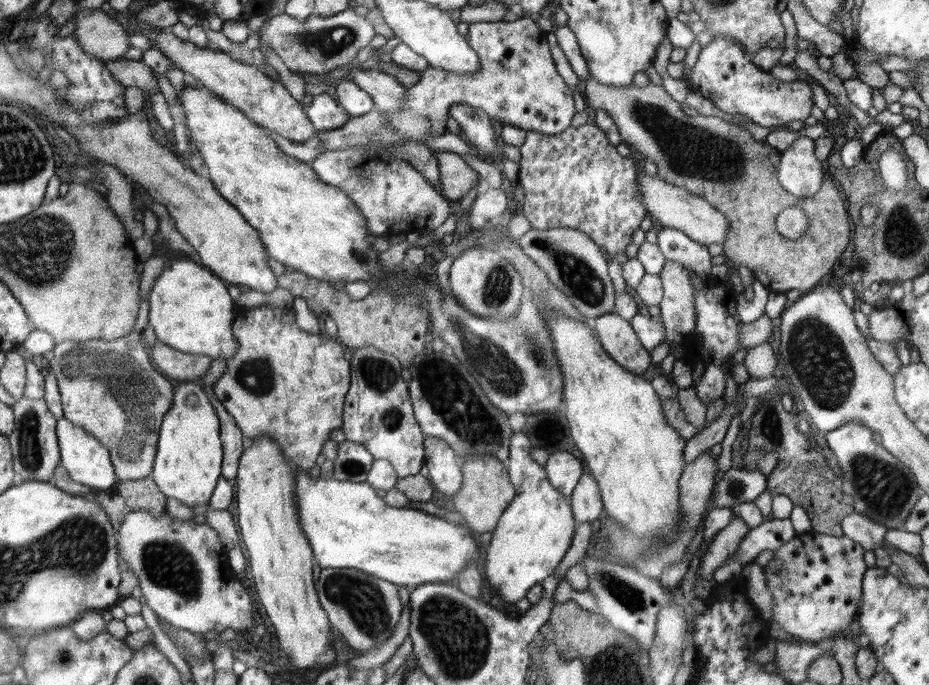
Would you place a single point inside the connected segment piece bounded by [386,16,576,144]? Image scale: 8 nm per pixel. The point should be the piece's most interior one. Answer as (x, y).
(518, 83)

